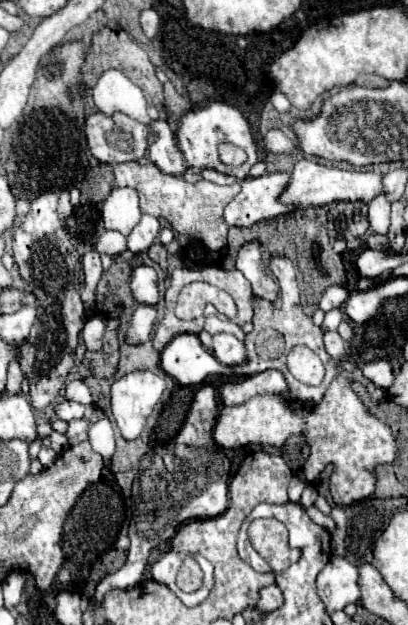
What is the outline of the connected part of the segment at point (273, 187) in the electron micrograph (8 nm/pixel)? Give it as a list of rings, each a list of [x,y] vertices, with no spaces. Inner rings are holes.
[[[288,172],[264,174],[250,182],[242,180],[242,192],[224,208],[224,222],[228,226],[246,228],[256,222],[292,212],[292,208],[280,202],[280,194],[288,182]]]

